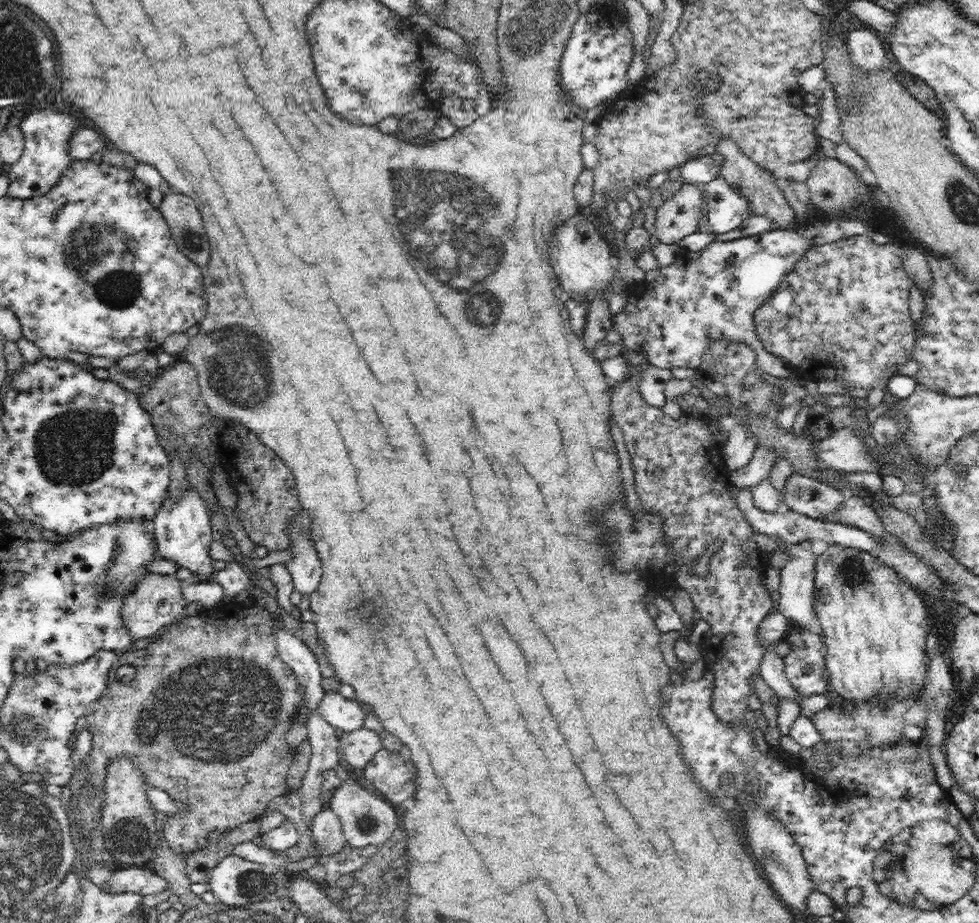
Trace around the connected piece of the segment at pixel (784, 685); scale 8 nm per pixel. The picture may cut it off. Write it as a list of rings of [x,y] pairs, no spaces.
[[[769,648],[760,656],[756,670],[777,697],[787,696],[797,701],[800,698],[796,698],[796,691],[789,688],[788,681],[784,680],[782,668],[781,657],[772,648]]]

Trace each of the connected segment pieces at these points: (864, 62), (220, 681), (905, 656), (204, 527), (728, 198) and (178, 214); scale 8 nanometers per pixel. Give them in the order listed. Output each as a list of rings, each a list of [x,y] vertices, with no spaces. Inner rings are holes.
[[[865,25],[854,28],[848,34],[847,41],[851,47],[852,60],[858,66],[873,71],[886,63],[886,50],[873,28]]]
[[[234,602],[230,605],[220,604],[218,607],[212,610],[202,611],[198,615],[192,615],[189,617],[181,618],[176,623],[172,623],[172,626],[162,634],[161,637],[151,639],[150,641],[140,644],[140,647],[136,650],[129,652],[127,650],[119,650],[115,653],[115,658],[112,660],[112,666],[106,674],[106,686],[100,696],[96,700],[92,701],[85,710],[84,716],[87,718],[86,727],[90,729],[90,732],[94,735],[93,749],[89,758],[92,759],[90,766],[88,766],[88,776],[86,780],[82,782],[82,788],[80,792],[76,792],[76,798],[71,798],[67,805],[67,819],[70,823],[74,822],[74,826],[80,828],[80,844],[86,848],[92,846],[92,840],[96,836],[96,828],[102,830],[103,808],[106,800],[106,777],[109,773],[109,764],[117,756],[122,753],[126,753],[130,758],[134,758],[138,763],[138,766],[144,771],[146,775],[146,782],[148,789],[162,789],[168,794],[171,794],[178,800],[185,800],[189,804],[189,810],[191,813],[188,818],[170,818],[168,819],[166,828],[166,837],[168,837],[168,843],[172,847],[172,851],[184,852],[186,855],[197,852],[200,848],[208,845],[207,837],[210,832],[220,831],[222,834],[238,827],[244,822],[256,822],[262,817],[262,812],[271,804],[271,800],[284,794],[286,790],[289,790],[286,785],[286,772],[288,768],[292,766],[292,759],[294,758],[294,748],[286,742],[286,732],[290,730],[290,726],[295,723],[297,711],[301,704],[301,699],[305,696],[305,688],[300,684],[299,678],[292,670],[292,667],[288,666],[283,658],[279,655],[279,651],[276,648],[274,635],[272,635],[272,626],[270,624],[270,614],[264,610],[264,607],[260,604],[253,604],[252,606],[244,606]],[[130,664],[137,669],[135,677],[125,684],[121,684],[116,677],[116,670],[118,667]]]
[[[838,545],[827,546],[816,563],[814,588],[818,591],[823,586],[829,589],[830,602],[821,603],[815,594],[812,604],[827,645],[825,657],[831,676],[831,690],[842,700],[852,702],[856,709],[860,705],[876,705],[881,712],[887,712],[892,705],[908,706],[910,702],[915,704],[917,700],[922,700],[929,672],[927,637],[933,629],[928,625],[926,604],[916,593],[916,588],[880,557]]]
[[[193,489],[179,505],[170,505],[166,502],[168,502],[168,499],[165,500],[163,508],[160,509],[153,520],[155,523],[155,538],[161,556],[169,561],[174,561],[177,568],[190,570],[193,578],[190,579],[190,582],[209,583],[218,581],[217,561],[211,557],[211,542],[215,533],[211,516],[206,511],[204,502]]]
[[[720,176],[707,184],[708,230],[723,235],[738,229],[748,216],[748,201]]]
[[[174,194],[164,195],[159,209],[168,223],[168,228],[180,252],[187,254],[202,268],[208,266],[208,234],[202,228],[200,212],[192,198]]]

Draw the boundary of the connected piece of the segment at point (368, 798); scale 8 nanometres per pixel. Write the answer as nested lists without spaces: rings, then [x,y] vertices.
[[[352,775],[340,780],[339,784],[333,788],[326,807],[336,814],[341,823],[345,841],[352,848],[363,848],[368,845],[380,847],[392,837],[400,823],[398,808],[384,797],[368,792]]]

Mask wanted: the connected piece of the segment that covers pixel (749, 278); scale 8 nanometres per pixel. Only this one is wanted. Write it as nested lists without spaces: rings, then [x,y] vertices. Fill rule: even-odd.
[[[766,231],[754,236],[731,240],[730,242],[713,242],[698,252],[681,250],[672,264],[661,267],[652,282],[645,282],[634,290],[638,301],[636,320],[632,324],[632,314],[622,311],[614,316],[614,324],[624,337],[624,355],[638,357],[658,367],[670,369],[672,366],[696,370],[700,365],[704,348],[711,339],[728,337],[748,341],[757,353],[757,365],[766,374],[782,379],[790,378],[794,371],[786,359],[766,350],[757,338],[752,316],[761,302],[772,294],[780,284],[781,278],[792,270],[793,264],[808,248],[808,239],[796,231]]]

